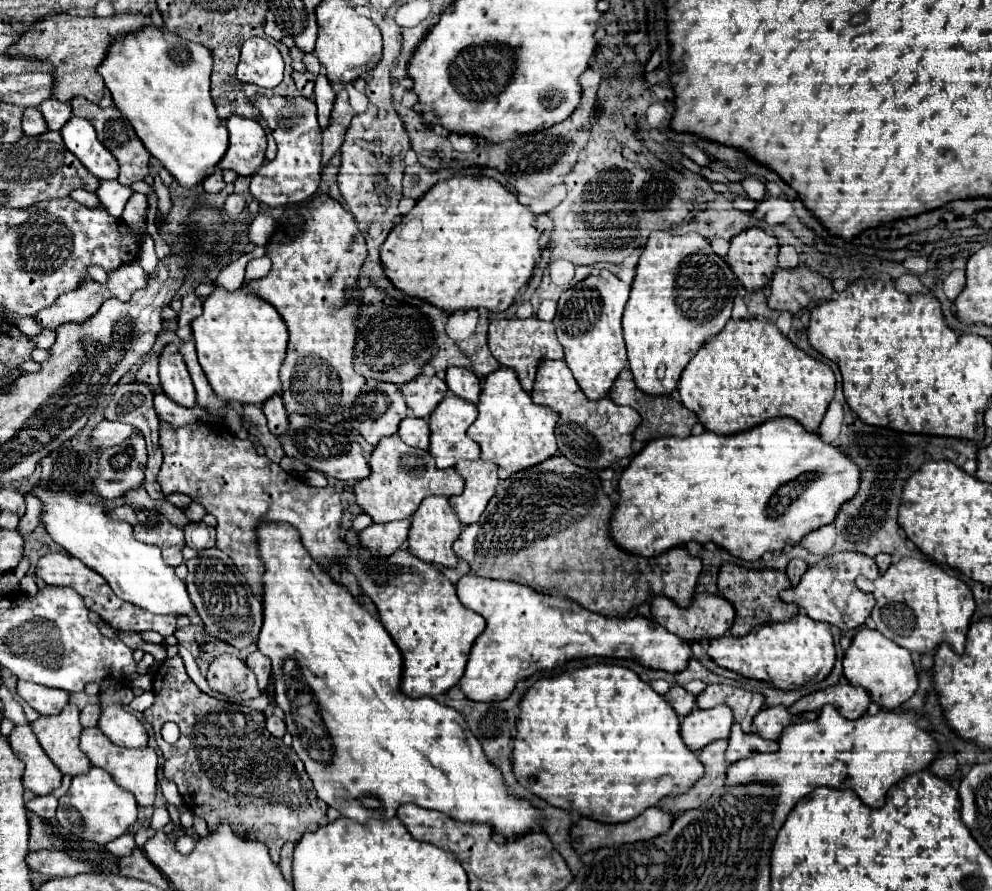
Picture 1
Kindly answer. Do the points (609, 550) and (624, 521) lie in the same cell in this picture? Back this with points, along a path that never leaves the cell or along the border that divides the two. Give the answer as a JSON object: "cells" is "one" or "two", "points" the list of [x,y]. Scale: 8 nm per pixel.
{"cells":"two","points":[[615,505],[611,521],[612,538],[615,538],[615,541],[628,552],[638,556],[654,557],[666,552],[670,548],[684,546]]}

